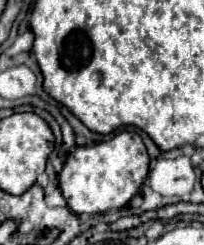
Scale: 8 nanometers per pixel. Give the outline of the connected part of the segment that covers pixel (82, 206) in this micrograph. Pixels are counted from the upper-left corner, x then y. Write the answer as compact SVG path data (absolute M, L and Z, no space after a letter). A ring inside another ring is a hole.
M118 132L108 142L92 146L78 146L68 158L60 172L60 190L68 206L76 214L98 214L112 208L122 208L142 186L148 176L150 156L146 146L136 132Z

